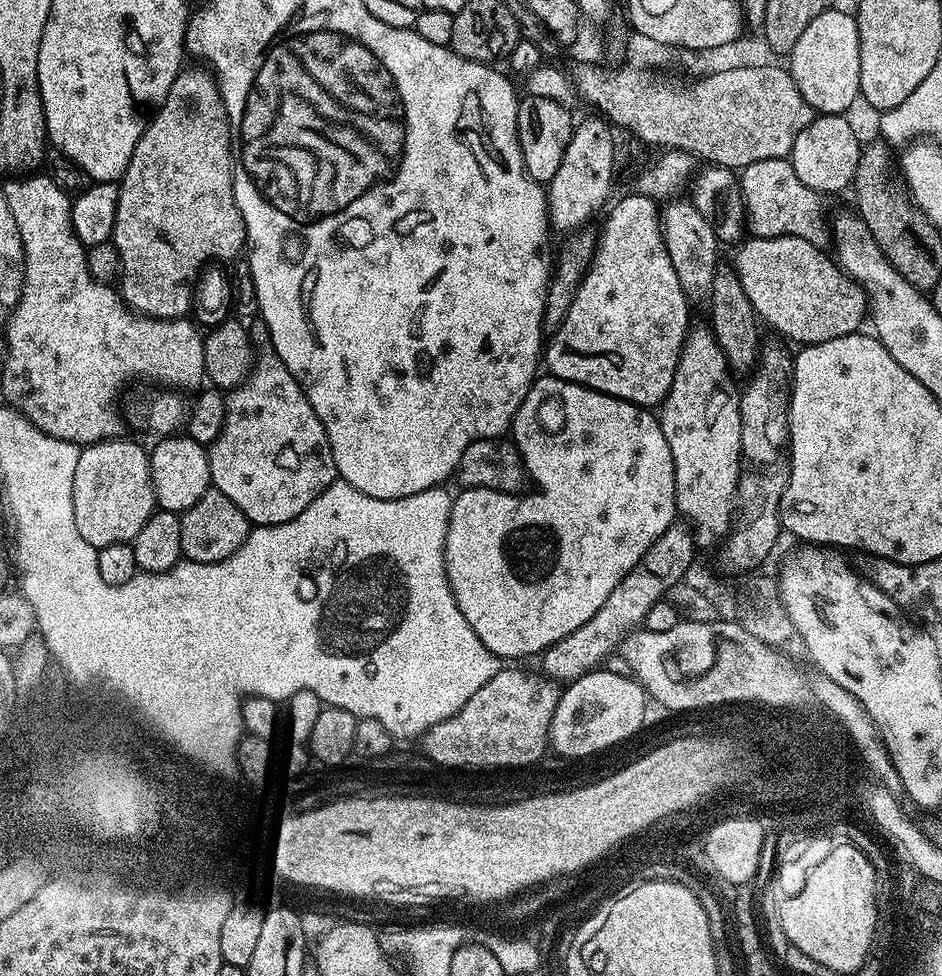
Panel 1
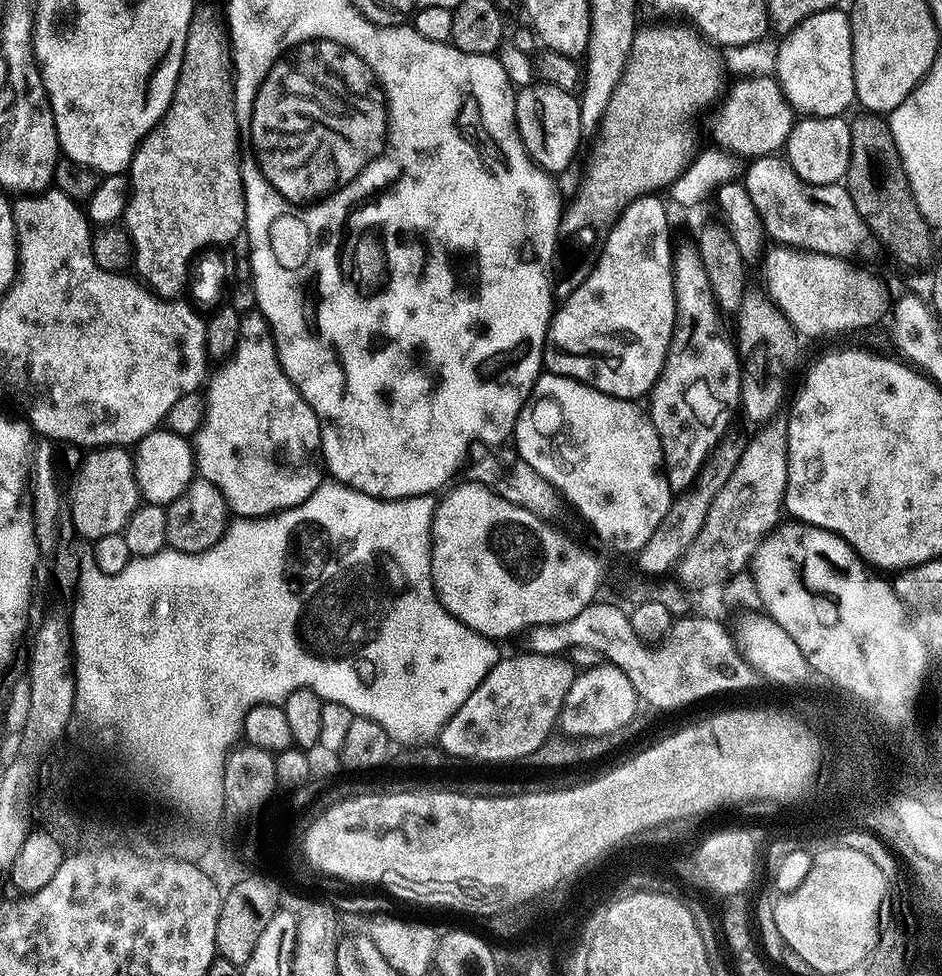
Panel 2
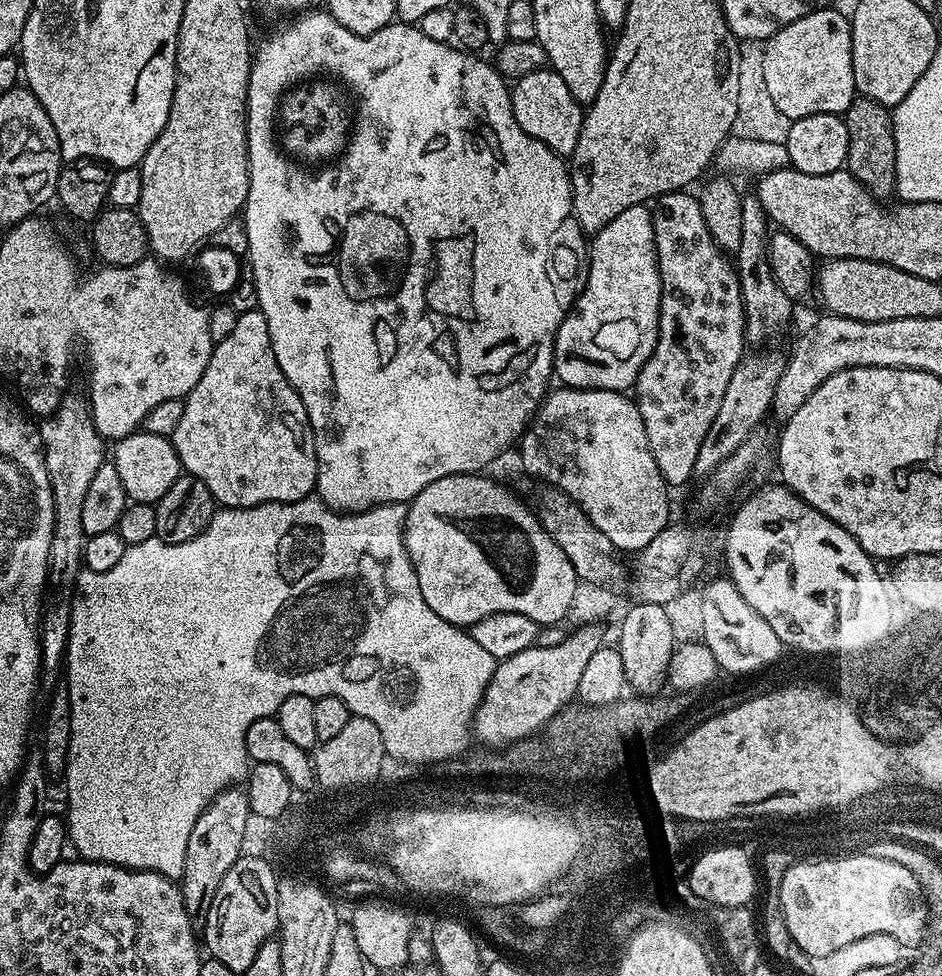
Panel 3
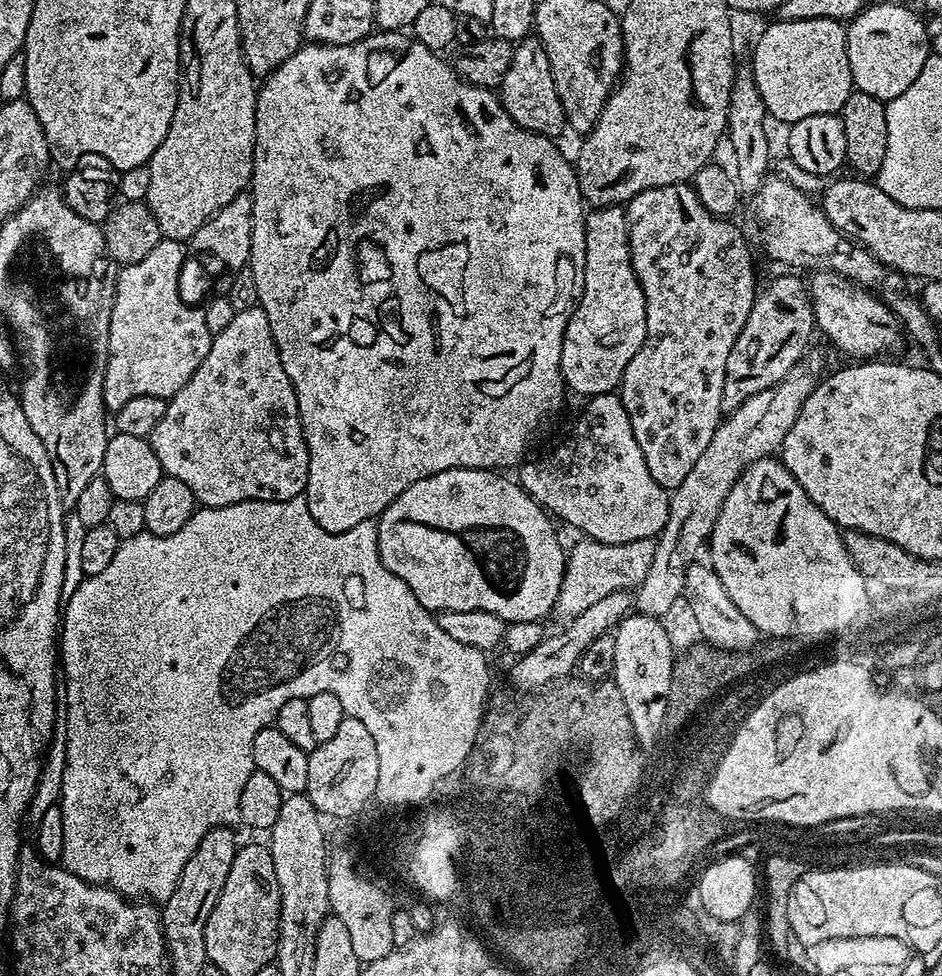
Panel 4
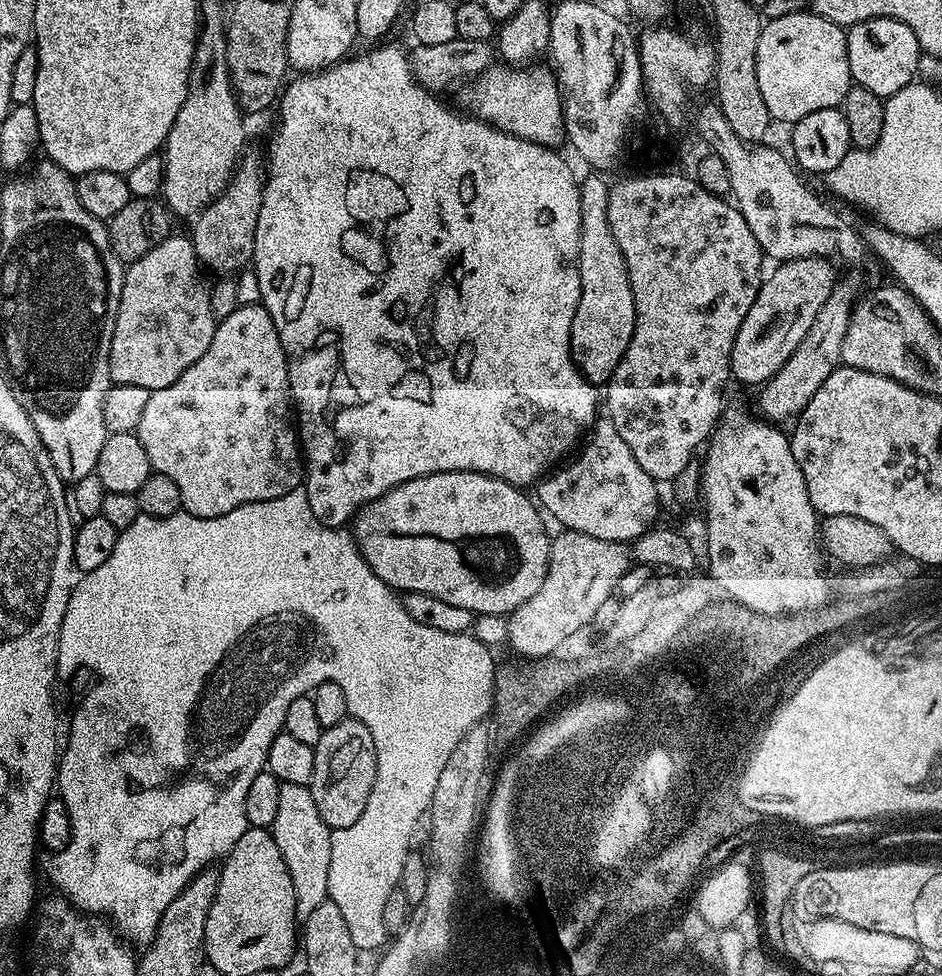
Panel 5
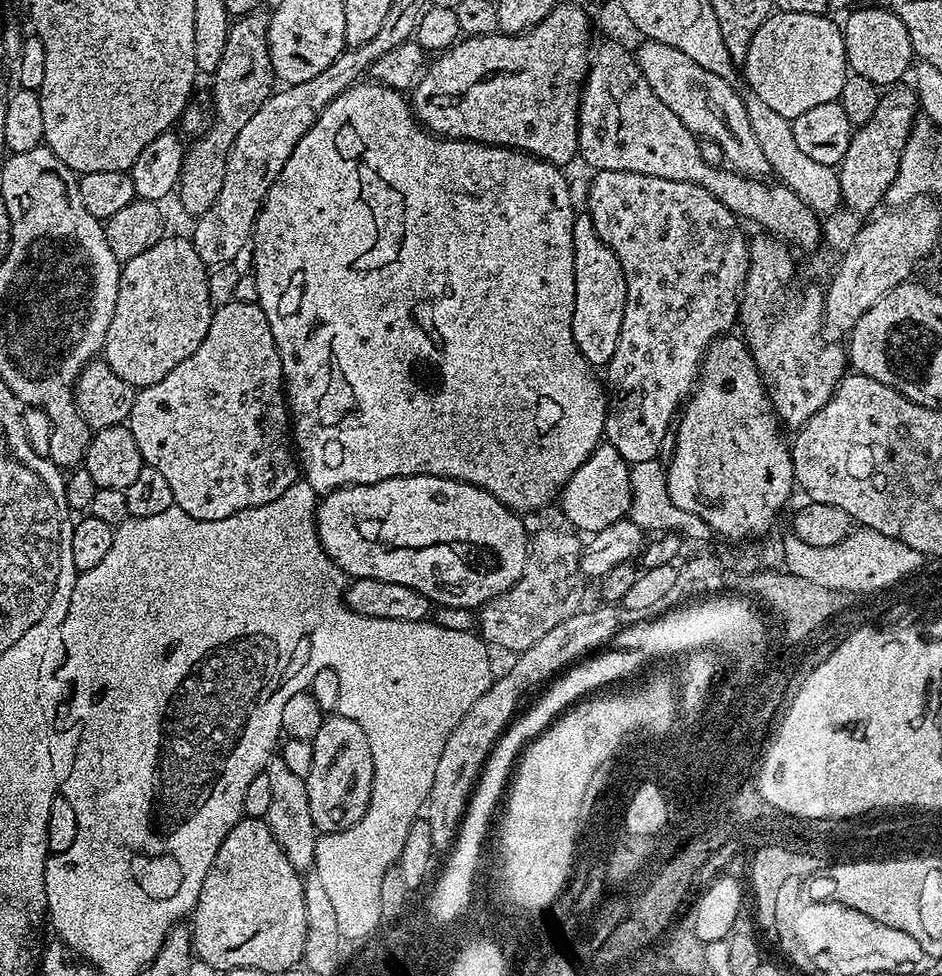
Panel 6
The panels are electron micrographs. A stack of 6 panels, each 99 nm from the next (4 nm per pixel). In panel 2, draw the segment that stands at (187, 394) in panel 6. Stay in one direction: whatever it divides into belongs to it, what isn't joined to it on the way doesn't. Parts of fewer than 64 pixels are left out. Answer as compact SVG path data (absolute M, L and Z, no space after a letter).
M251 310L243 313L240 317L240 337L236 343L234 351L221 363L220 369L211 373L206 384L204 398L204 420L200 423L194 437L194 455L196 458L196 471L203 479L209 480L211 484L222 494L222 498L228 503L229 509L237 517L251 518L254 516L270 516L287 508L298 506L314 494L314 490L322 482L322 457L320 454L320 420L310 410L310 406L298 394L296 387L286 378L286 374L280 365L276 343L272 337L272 327L268 324L268 319L258 310Z

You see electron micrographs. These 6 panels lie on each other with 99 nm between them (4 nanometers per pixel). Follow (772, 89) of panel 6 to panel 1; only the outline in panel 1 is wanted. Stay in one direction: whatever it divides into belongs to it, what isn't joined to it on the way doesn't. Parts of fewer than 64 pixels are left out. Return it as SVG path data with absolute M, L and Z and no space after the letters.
M833 6L818 14L806 30L802 30L794 50L786 57L798 90L820 114L844 114L860 96L860 39L856 17L851 11L839 12Z

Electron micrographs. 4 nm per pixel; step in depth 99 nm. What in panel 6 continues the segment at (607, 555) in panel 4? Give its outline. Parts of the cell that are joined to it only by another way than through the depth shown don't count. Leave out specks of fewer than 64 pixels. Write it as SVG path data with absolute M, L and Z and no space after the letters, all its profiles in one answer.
M540 528L536 533L534 531L531 533L528 560L525 562L520 580L501 596L495 596L479 609L478 632L489 645L497 644L498 647L512 652L511 654L519 654L534 646L540 638L545 637L550 630L554 630L554 626L566 622L566 618L581 611L580 599L584 596L584 583L586 583L580 571L582 540L579 540L580 536L575 531L568 531L570 532L563 532L560 528Z

